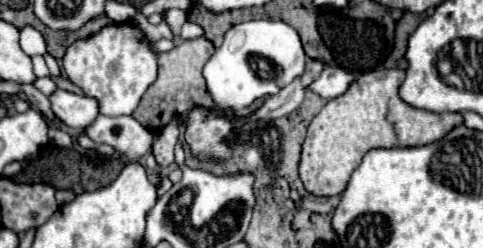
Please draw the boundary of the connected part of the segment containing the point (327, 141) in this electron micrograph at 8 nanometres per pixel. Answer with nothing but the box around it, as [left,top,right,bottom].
[299,70,463,196]

